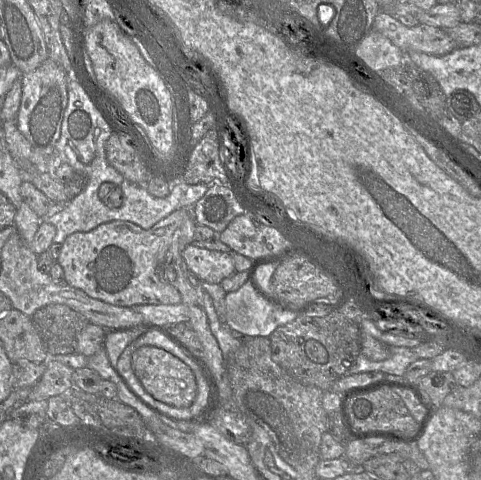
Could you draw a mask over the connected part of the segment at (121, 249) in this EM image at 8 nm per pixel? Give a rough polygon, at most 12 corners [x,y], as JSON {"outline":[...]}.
{"outline":[[180,208],[150,229],[122,220],[75,232],[68,285],[123,307],[182,303],[164,282]]}

